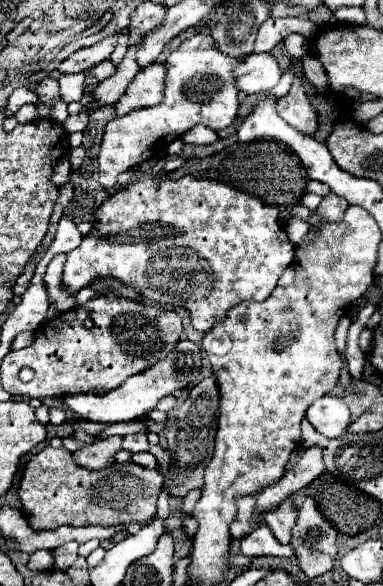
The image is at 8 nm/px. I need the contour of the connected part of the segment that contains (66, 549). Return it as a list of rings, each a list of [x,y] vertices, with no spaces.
[[[67,542],[67,544],[59,546],[59,548],[55,548],[55,550],[53,550],[55,568],[57,568],[57,570],[67,570],[67,568],[71,568],[71,564],[73,564],[75,558],[77,558],[77,548],[79,548],[77,542]]]

